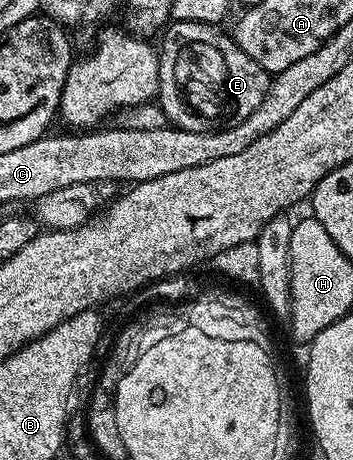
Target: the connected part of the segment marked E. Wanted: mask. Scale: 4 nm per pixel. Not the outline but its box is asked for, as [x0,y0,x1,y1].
[157,20,272,132]

